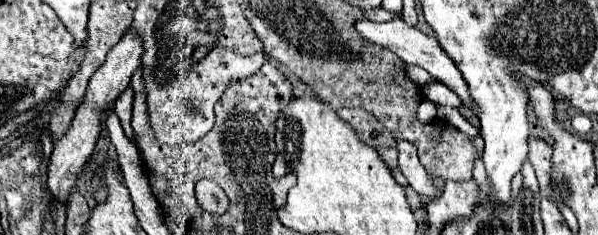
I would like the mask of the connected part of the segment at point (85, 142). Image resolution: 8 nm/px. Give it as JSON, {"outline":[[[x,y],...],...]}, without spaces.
{"outline":[[[124,33],[124,37],[118,41],[118,45],[108,51],[104,65],[90,77],[90,83],[86,87],[86,95],[84,95],[82,103],[78,105],[76,117],[74,117],[68,133],[58,143],[54,143],[52,159],[48,163],[48,187],[58,199],[68,201],[68,195],[70,195],[72,187],[76,185],[76,179],[78,179],[84,163],[92,155],[94,145],[100,137],[102,115],[106,115],[114,107],[114,101],[128,87],[132,73],[140,67],[140,55],[142,55],[140,53],[140,49],[142,49],[140,43],[142,41],[138,37],[132,37],[132,33]]]}

